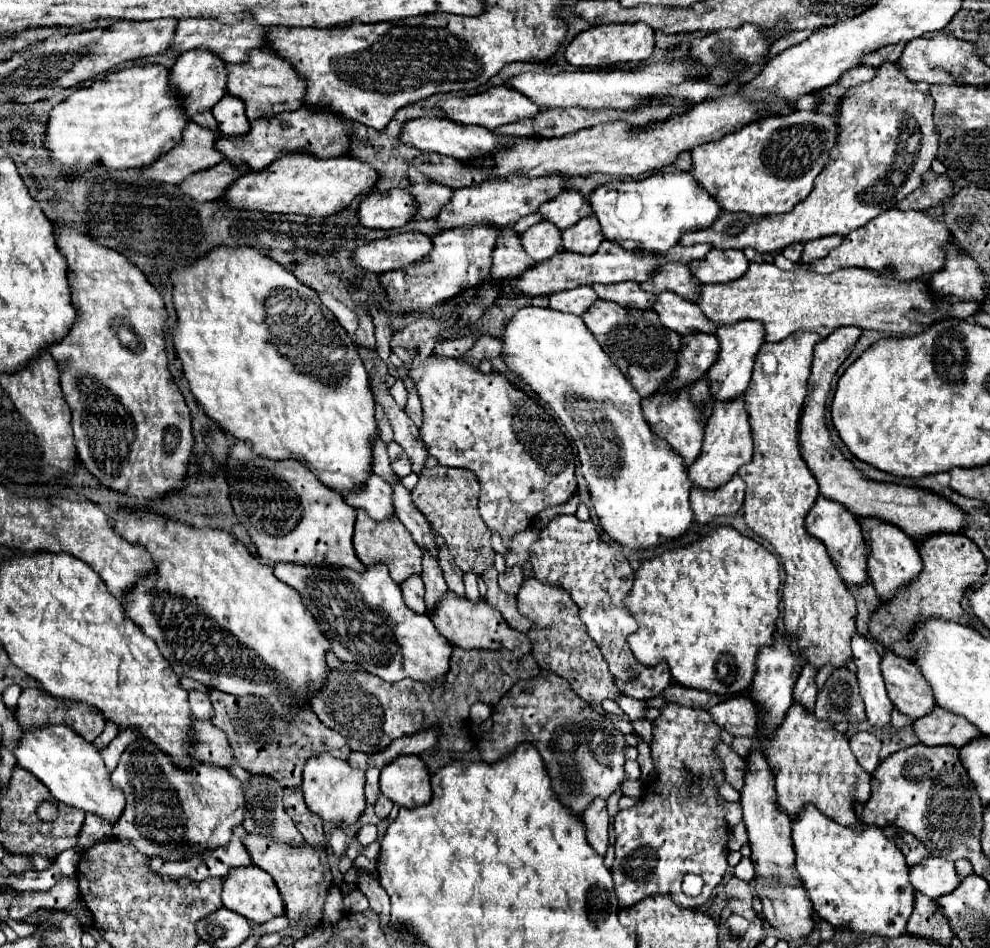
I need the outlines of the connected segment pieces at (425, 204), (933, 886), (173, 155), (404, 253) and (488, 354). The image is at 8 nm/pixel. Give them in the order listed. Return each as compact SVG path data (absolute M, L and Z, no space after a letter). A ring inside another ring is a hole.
M409 171L411 177L411 187L409 193L415 199L417 205L417 213L413 217L413 221L421 221L421 219L433 219L439 209L447 203L447 199L451 199L453 189L449 187L439 187L435 183L427 183L427 179L423 179L417 171Z
M927 857L923 863L911 867L911 885L927 895L929 899L939 899L941 895L951 893L961 883L951 861L941 857Z
M187 123L187 127L183 129L183 139L179 145L175 145L171 151L167 151L167 155L161 155L155 163L151 163L149 167L141 169L143 179L147 181L155 181L155 183L169 183L169 185L179 185L187 175L215 167L217 163L221 163L223 155L219 155L219 151L215 151L215 139L219 137L219 133L213 133L205 127L199 127L197 123Z
M421 233L391 235L385 239L375 239L371 243L359 245L353 251L351 261L355 267L373 273L385 273L393 269L403 269L409 263L423 259L431 251L431 247L431 239Z
M479 337L475 341L475 345L471 347L471 351L467 351L467 355L463 355L461 359L465 363L471 363L473 367L477 367L483 359L493 359L493 357L501 357L501 339L495 339L495 337Z

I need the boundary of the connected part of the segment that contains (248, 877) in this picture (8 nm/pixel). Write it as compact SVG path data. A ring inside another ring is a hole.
M255 865L229 871L223 883L223 905L251 923L265 923L285 913L273 877Z

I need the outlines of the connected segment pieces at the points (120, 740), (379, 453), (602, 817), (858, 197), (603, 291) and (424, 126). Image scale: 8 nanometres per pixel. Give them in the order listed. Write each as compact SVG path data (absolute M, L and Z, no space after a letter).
M125 731L125 733L119 733L105 749L99 749L99 753L103 755L103 761L107 763L109 771L113 771L117 767L121 753L129 747L129 743L135 743L135 741L139 741L139 737L131 731Z
M379 437L373 439L373 473L379 475L383 481L387 481L391 487L399 481L397 475L393 473L391 465L389 465L387 447L385 447L385 443Z
M595 799L595 803L591 803L591 807L583 813L583 823L587 831L587 843L595 849L597 855L605 857L609 845L607 843L609 819L607 819L607 805L603 799Z
M885 61L877 67L877 75L871 81L859 83L851 87L841 103L841 121L839 135L835 147L831 149L829 163L823 167L819 177L815 179L815 187L811 195L799 203L787 215L771 215L767 219L751 219L751 215L727 215L721 213L719 219L707 229L685 233L679 239L679 245L695 245L707 243L715 249L745 249L753 247L759 253L781 251L791 243L805 243L811 239L827 237L827 235L847 235L855 229L861 229L865 223L875 219L879 213L891 209L899 199L915 191L923 179L921 175L929 171L931 161L935 159L935 151L939 147L939 133L933 123L933 99L929 95L927 83L913 83L903 73L899 63Z
M625 281L625 283L613 283L613 285L593 285L599 299L615 301L621 307L631 309L651 309L655 295L649 291L643 291L639 283Z
M421 117L421 119L411 119L401 127L399 141L407 147L415 147L425 153L439 153L439 155L453 157L457 161L467 161L497 151L499 145L509 147L511 143L515 143L515 137L497 137L493 131L487 131L485 127L459 127L459 123L451 123L449 119Z

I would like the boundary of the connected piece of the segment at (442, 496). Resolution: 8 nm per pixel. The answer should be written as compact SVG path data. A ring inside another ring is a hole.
M443 465L425 469L411 497L413 497L413 505L425 515L425 519L435 529L435 533L443 537L445 547L449 549L455 565L463 573L473 571L477 575L483 575L483 571L493 567L495 551L491 547L491 531L483 523L477 509L479 481L475 479L473 471L453 469L453 467L443 467Z

